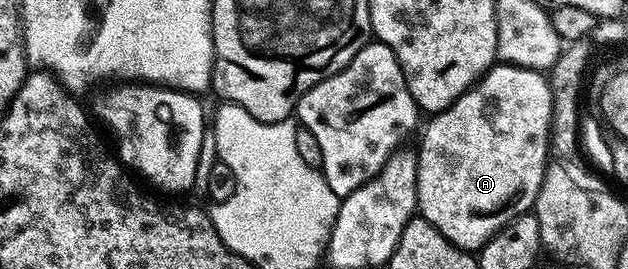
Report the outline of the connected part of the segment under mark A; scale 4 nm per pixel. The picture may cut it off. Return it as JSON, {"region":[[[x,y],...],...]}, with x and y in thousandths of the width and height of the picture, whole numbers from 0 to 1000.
{"region":[[[790,234],[750,320],[744,342],[721,379],[713,405],[705,405],[701,420],[691,424],[685,439],[680,483],[674,494],[674,513],[664,535],[667,602],[664,606],[664,766],[666,803],[675,807],[715,903],[745,933],[761,933],[769,922],[780,881],[798,862],[811,825],[830,792],[841,788],[850,766],[858,699],[865,677],[865,643],[871,632],[874,595],[874,513],[877,506],[877,320],[873,290],[857,257],[831,257],[828,242],[811,242],[806,234]]]}

